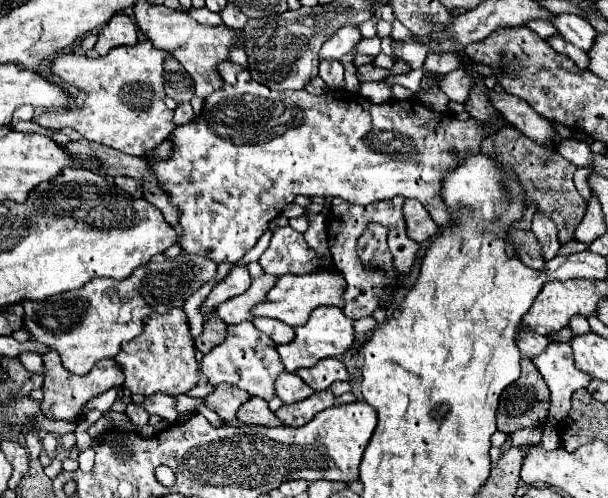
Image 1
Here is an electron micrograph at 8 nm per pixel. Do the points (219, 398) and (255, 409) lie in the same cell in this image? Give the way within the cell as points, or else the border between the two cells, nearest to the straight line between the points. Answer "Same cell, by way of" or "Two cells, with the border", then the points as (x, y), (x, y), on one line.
Two cells, with the border (237, 423), (238, 409), (241, 408), (241, 406), (245, 404), (246, 401), (252, 399), (252, 397)

